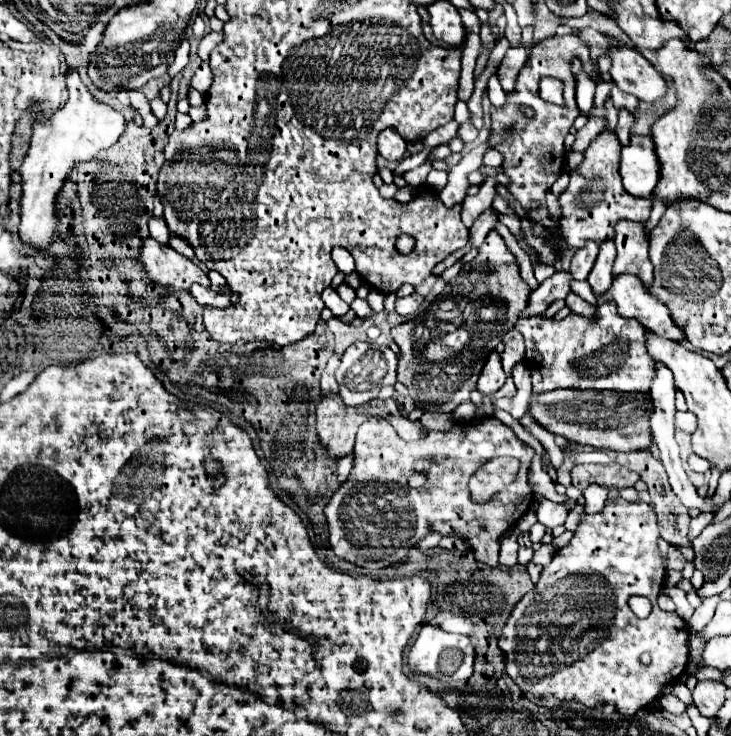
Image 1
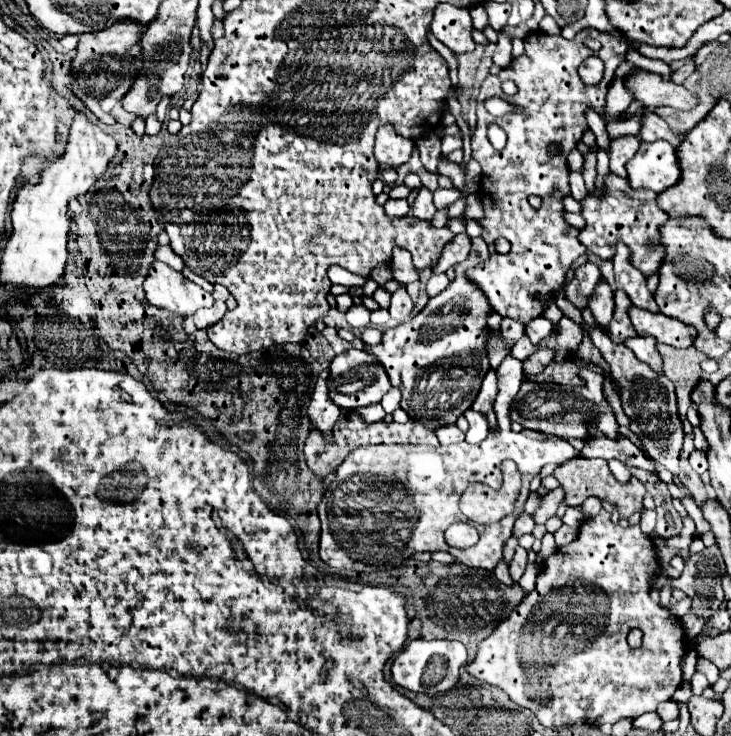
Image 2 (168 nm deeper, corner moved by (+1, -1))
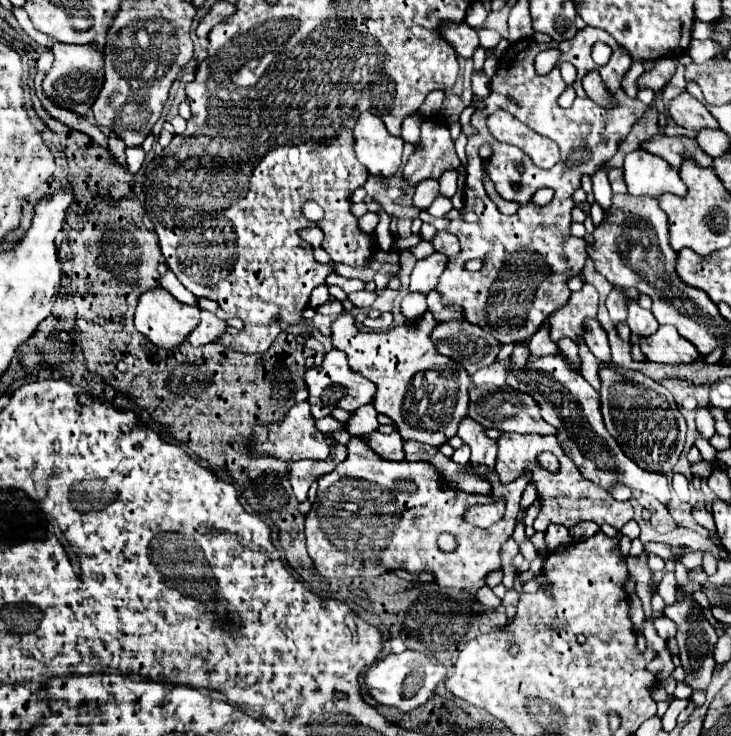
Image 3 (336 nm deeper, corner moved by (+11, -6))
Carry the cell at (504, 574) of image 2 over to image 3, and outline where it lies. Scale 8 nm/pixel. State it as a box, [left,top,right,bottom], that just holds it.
[476,585,500,609]

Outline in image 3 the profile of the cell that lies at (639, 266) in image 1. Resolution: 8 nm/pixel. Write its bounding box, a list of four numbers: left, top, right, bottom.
[628,301,658,361]

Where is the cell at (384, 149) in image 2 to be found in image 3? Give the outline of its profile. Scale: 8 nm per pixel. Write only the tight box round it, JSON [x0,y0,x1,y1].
[352,111,404,179]

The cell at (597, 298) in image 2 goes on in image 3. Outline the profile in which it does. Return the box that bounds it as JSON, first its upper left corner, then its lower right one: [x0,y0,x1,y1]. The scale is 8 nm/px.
[584,321,610,363]

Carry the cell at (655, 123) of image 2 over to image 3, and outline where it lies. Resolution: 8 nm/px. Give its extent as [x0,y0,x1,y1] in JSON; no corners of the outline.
[644,135,712,169]

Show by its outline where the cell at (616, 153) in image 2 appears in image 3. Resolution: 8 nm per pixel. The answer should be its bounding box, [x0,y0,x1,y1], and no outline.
[608,169,626,193]

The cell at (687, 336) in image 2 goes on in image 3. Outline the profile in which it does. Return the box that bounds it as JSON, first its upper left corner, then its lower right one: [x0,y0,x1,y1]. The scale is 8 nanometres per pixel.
[640,325,700,365]

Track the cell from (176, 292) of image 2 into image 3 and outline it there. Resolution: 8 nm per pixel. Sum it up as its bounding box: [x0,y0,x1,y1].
[134,287,200,351]

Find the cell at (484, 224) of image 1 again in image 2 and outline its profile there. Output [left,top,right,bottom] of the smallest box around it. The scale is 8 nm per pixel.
[432,232,472,272]

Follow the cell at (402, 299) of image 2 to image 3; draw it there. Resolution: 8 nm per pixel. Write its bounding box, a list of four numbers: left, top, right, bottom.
[364,312,393,331]

